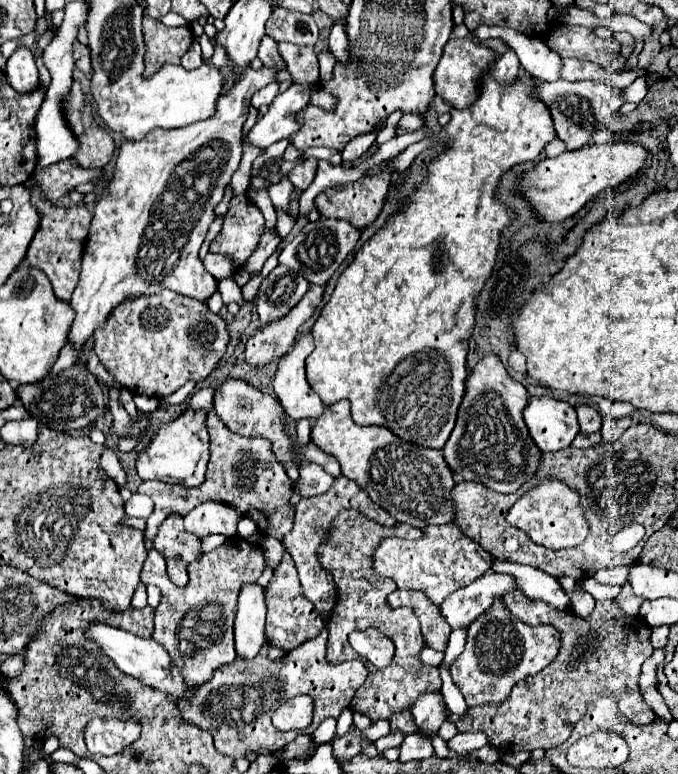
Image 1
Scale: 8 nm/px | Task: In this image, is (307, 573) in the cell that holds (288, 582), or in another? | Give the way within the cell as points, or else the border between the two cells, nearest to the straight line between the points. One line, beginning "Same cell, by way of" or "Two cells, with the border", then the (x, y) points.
Two cells, with the border (288, 552), (294, 560), (295, 570), (297, 570), (303, 594), (308, 598), (308, 601), (312, 602)

